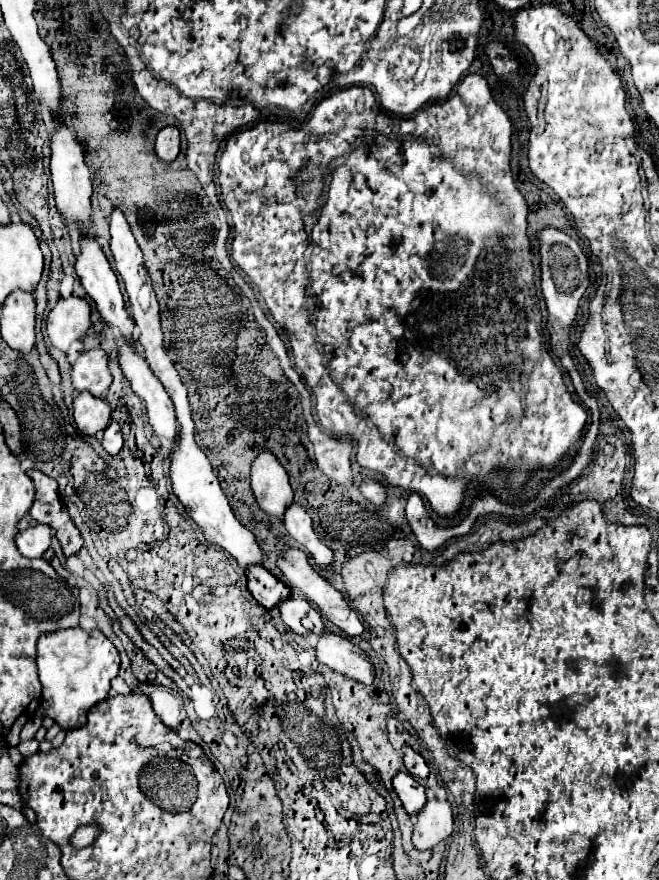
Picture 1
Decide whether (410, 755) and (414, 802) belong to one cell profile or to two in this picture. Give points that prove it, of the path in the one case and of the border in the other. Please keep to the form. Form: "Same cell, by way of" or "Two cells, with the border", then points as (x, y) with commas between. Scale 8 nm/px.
Two cells, with the border (405, 770), (410, 775), (413, 775), (414, 779), (424, 781)

